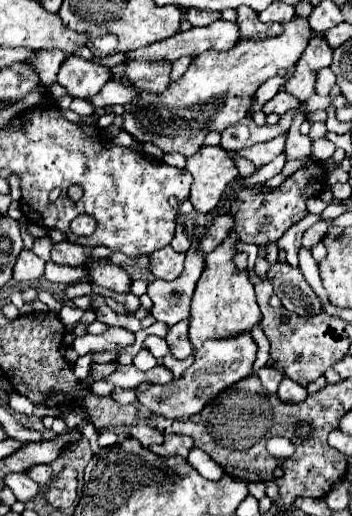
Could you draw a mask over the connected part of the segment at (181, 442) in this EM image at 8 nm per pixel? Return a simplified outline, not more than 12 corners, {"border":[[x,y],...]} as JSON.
{"border":[[166,435],[162,445],[152,445],[160,457],[186,457],[192,439],[184,435]]}

